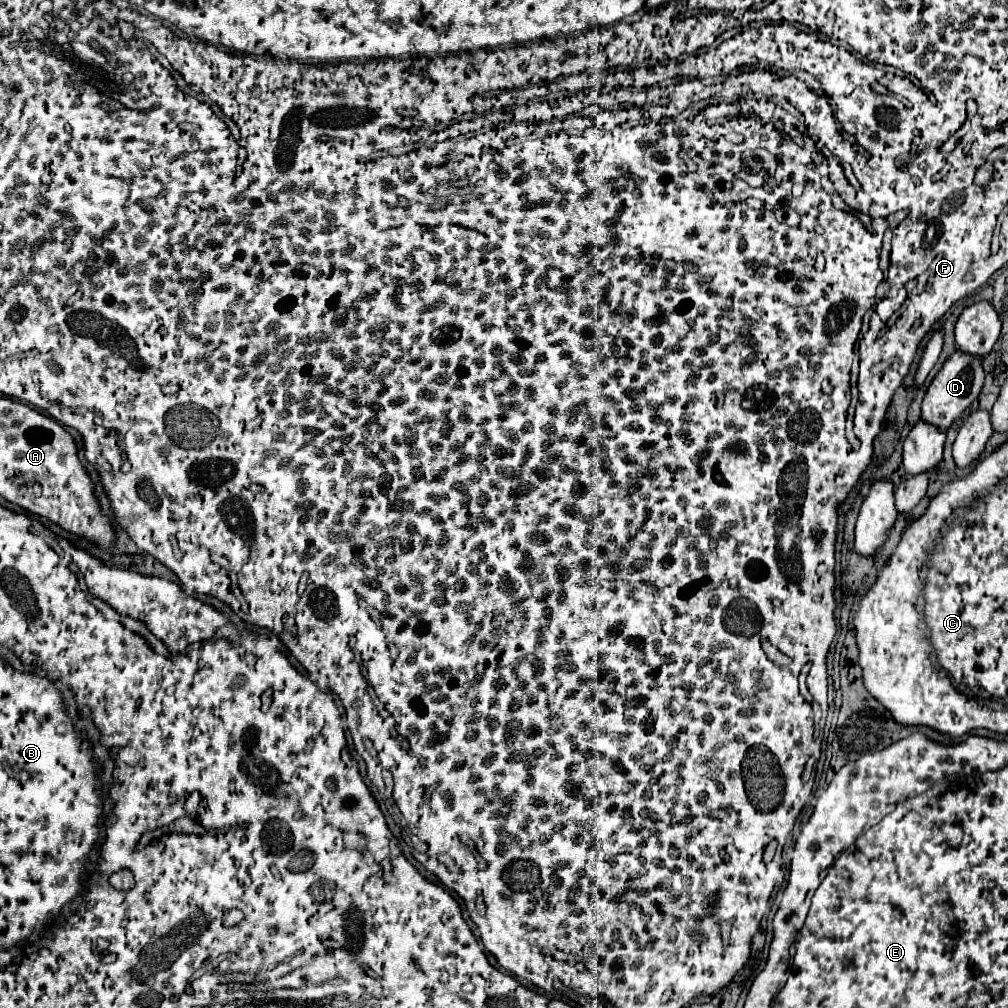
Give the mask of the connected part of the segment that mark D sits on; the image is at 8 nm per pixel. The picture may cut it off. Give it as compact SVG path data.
M953 352L925 394L921 418L925 418L927 424L935 424L937 428L943 428L943 432L947 432L949 426L957 420L957 416L961 416L971 406L971 402L979 398L981 386L983 386L981 360L961 352Z

